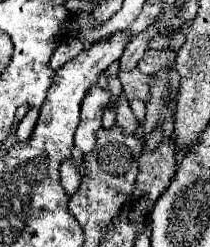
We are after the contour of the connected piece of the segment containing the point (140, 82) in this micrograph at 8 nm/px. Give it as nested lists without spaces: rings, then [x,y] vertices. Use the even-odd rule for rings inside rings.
[[[133,69],[133,71],[121,71],[119,79],[123,83],[123,93],[125,93],[125,97],[129,101],[131,99],[147,101],[147,97],[149,97],[149,81],[151,81],[149,75],[141,73],[139,69]]]

